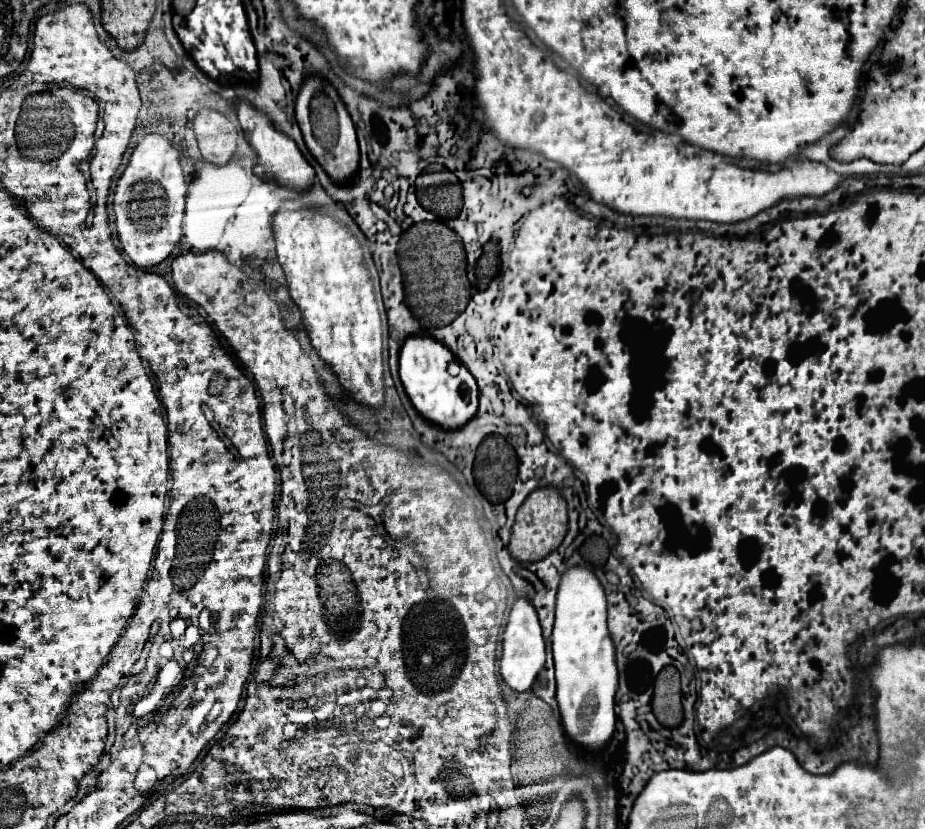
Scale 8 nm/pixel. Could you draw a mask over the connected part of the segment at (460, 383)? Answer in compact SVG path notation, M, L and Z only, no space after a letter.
M409 335L399 353L399 375L415 409L431 423L445 429L465 425L477 411L477 383L465 365L461 365L461 379L447 373L447 363L453 357L443 341L427 335Z

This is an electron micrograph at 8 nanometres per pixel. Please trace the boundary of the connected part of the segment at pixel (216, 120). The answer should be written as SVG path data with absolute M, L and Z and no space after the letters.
M201 109L195 117L195 137L205 161L225 165L237 149L237 129L231 119L213 109Z

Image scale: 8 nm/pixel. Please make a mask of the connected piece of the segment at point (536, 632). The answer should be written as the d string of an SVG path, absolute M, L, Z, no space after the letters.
M517 597L509 615L509 629L503 633L503 657L501 657L501 677L515 691L531 689L537 673L545 665L545 641L541 635L541 625L537 611L529 597Z

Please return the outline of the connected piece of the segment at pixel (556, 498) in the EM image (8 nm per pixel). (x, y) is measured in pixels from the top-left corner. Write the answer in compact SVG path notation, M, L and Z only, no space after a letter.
M545 485L531 491L515 515L515 525L511 529L509 553L517 561L537 561L547 553L555 551L567 533L567 501L557 487Z

